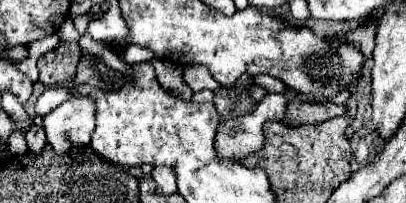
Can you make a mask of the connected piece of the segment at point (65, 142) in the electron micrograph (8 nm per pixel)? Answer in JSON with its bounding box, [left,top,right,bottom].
[43,96,95,154]

